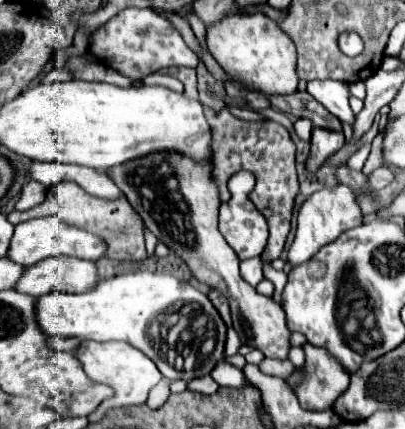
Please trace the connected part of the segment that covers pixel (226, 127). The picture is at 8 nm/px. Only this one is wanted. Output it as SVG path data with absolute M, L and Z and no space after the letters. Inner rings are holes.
M203 105L203 113L207 123L211 125L211 133L215 135L215 179L221 189L221 201L225 203L231 199L229 195L229 179L245 169L255 175L255 187L249 193L249 199L255 203L255 207L265 215L269 223L269 241L261 255L263 261L267 259L279 259L289 229L291 229L291 215L295 207L295 197L299 193L299 179L295 171L295 143L289 135L289 131L275 123L275 121L243 121L229 113L229 109L213 111L211 107Z

